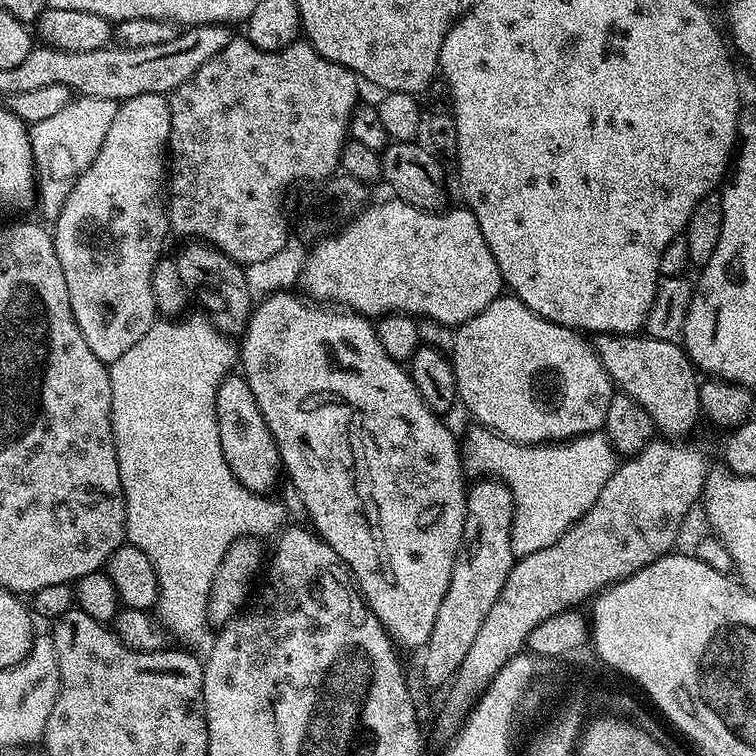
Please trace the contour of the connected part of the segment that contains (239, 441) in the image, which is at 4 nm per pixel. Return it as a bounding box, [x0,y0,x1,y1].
[216,374,282,494]

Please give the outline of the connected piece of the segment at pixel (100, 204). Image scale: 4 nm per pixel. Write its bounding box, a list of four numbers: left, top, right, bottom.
[54,92,170,362]

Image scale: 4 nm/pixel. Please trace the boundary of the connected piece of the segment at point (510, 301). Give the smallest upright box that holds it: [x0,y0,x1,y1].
[450,294,614,444]

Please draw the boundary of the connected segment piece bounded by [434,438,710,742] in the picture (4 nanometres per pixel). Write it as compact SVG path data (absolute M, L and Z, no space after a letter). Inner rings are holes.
M653 438L641 452L627 457L614 470L614 474L610 474L594 506L590 506L584 518L572 525L566 534L562 534L558 542L529 556L519 557L513 563L510 574L502 586L502 594L498 594L498 602L490 606L486 622L482 622L482 627L474 637L474 646L470 646L466 658L462 658L462 662L456 667L456 674L450 681L452 693L444 704L444 713L441 716L439 713L435 717L436 732L444 742L451 741L460 731L464 717L472 711L473 704L492 685L492 679L498 674L498 670L502 670L502 666L506 666L506 662L512 657L525 651L530 630L534 630L538 622L546 622L546 618L554 614L575 609L580 606L576 604L582 603L583 600L584 603L591 601L603 588L625 580L675 549L672 547L676 544L676 535L679 534L688 511L695 504L697 507L698 501L703 497L704 483L707 482L710 471L707 454L696 444L684 443L688 442L677 442L672 438Z

